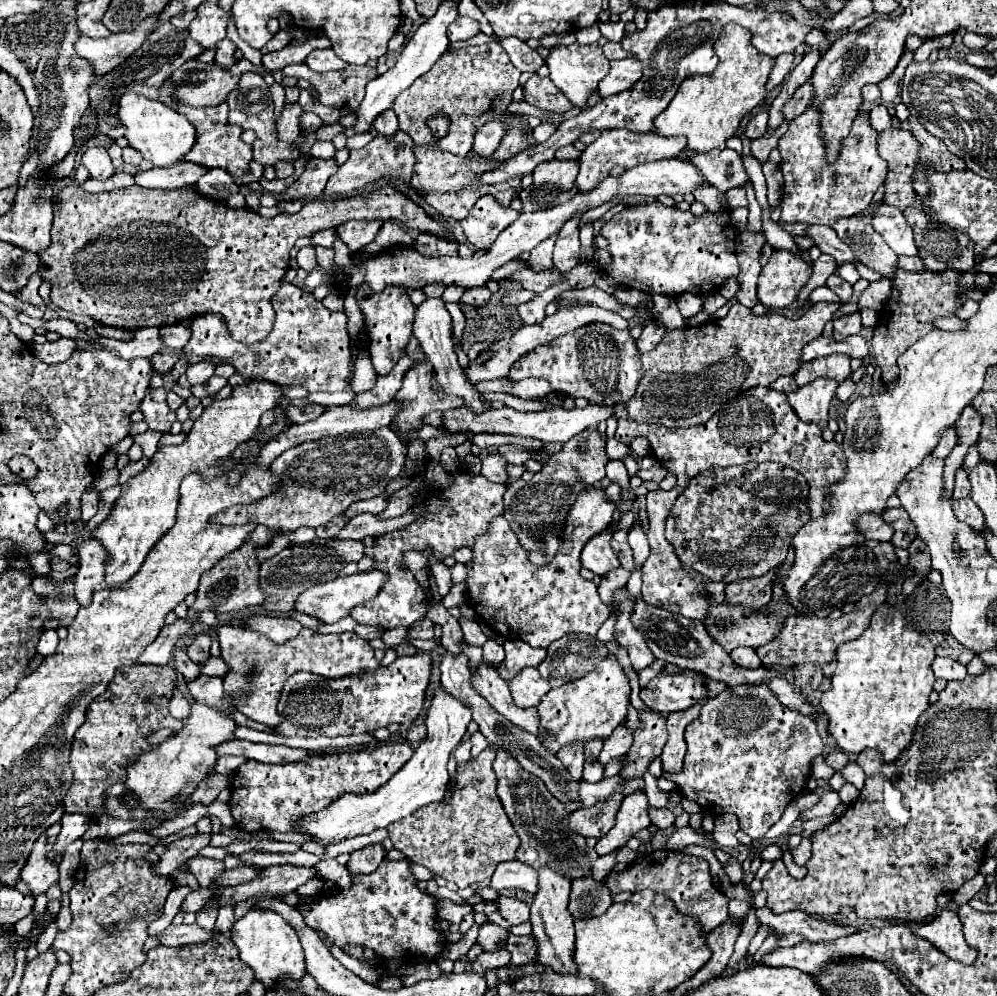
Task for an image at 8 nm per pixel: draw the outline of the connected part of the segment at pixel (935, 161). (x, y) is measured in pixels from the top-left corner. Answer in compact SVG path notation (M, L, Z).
M908 117L906 121L902 121L900 129L910 131L920 141L920 161L924 161L924 165L932 165L932 169L936 171L966 170L966 163L960 157L952 155L944 141L930 135L916 117Z

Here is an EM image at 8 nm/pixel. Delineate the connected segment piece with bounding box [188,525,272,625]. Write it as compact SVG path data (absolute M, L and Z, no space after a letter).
M264 525L256 527L250 533L250 539L236 551L232 551L230 555L226 555L224 559L220 559L216 563L214 569L210 569L208 573L202 575L200 579L200 587L196 591L196 603L188 609L188 621L192 621L192 625L200 623L200 613L202 611L212 611L216 615L220 613L232 613L232 611L242 611L246 607L258 605L260 601L264 601L264 593L260 589L260 579L258 579L258 571L260 565L256 563L256 555L254 555L254 547L260 543L266 543L272 537L272 533L268 533L268 529Z

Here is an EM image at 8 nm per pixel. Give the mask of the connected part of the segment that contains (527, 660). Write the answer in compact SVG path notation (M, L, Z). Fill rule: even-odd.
M520 639L506 641L504 649L506 649L506 659L498 667L498 673L504 681L510 681L512 677L516 677L516 673L520 673L524 667L538 667L540 661L544 661L544 657L548 655L546 649L530 647Z

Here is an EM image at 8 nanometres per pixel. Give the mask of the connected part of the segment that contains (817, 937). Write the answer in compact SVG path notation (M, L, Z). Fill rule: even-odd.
M762 907L756 911L756 917L760 923L774 927L778 931L778 935L784 933L800 933L804 935L808 941L828 941L828 939L840 939L846 935L852 935L860 929L850 927L850 925L842 925L842 923L834 923L834 921L824 921L818 917L812 917L804 911L792 911L792 913L772 913L768 907Z

